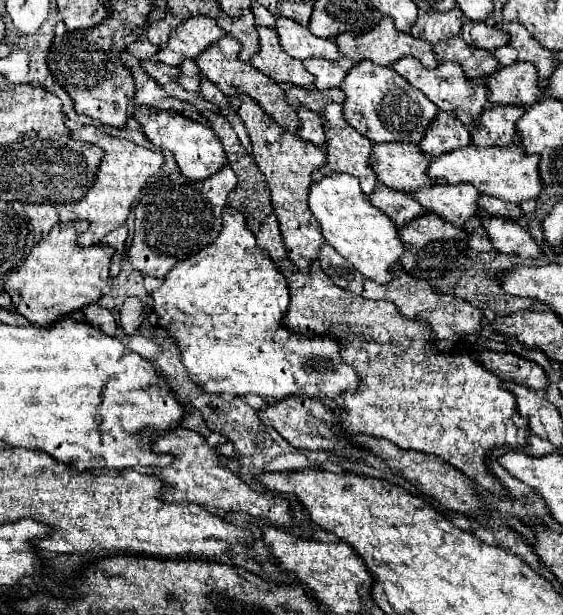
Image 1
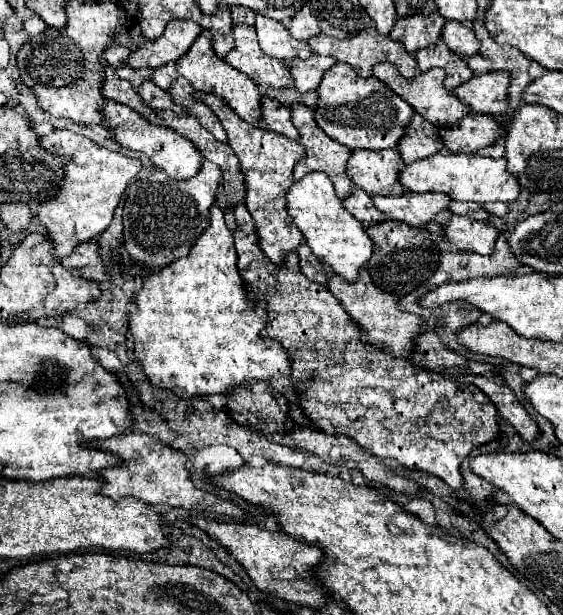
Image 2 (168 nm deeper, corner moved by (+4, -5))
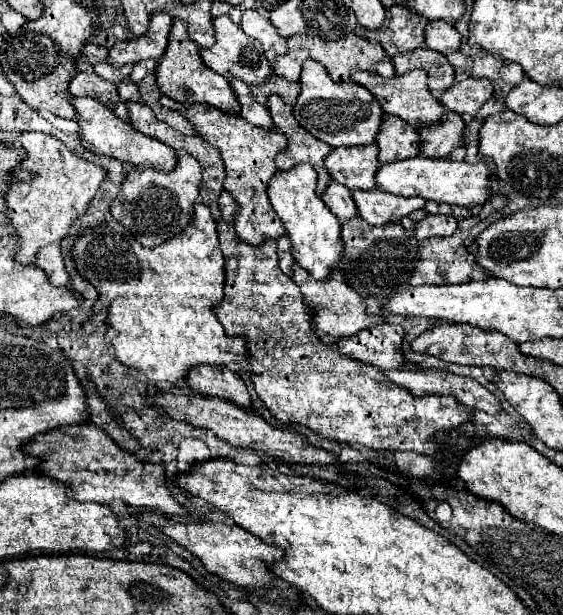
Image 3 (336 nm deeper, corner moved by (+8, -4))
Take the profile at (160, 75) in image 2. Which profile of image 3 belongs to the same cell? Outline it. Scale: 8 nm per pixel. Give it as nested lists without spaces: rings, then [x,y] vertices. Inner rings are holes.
[[[153,58],[143,60],[143,62],[137,62],[137,64],[133,66],[133,72],[131,72],[129,78],[131,78],[135,84],[139,84],[141,78],[145,78],[145,74],[155,72],[155,68],[157,68],[157,60],[153,60]]]

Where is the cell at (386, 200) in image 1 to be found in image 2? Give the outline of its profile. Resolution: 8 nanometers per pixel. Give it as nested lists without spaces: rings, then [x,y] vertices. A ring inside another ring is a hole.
[[[353,187],[351,195],[347,199],[343,199],[343,207],[365,227],[373,225],[373,223],[381,223],[385,217],[381,215],[381,211],[377,211],[373,207],[371,195],[367,195],[365,191],[361,191],[359,187]]]

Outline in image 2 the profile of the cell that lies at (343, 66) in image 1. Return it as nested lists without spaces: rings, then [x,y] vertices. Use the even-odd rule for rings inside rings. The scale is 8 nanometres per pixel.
[[[311,55],[309,59],[291,59],[289,61],[289,71],[295,81],[295,89],[305,93],[317,87],[321,83],[323,71],[327,71],[335,63],[333,57],[323,57],[323,55]]]

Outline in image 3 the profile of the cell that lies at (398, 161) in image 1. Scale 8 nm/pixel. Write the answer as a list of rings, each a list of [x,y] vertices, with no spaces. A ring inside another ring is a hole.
[[[377,146],[333,148],[325,158],[325,166],[331,178],[349,190],[373,190],[373,174],[381,166],[377,154]]]

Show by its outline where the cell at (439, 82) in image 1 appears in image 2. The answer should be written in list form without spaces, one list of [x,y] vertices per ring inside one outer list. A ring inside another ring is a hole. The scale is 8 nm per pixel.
[[[379,63],[377,67],[373,67],[371,75],[375,75],[381,83],[385,83],[403,101],[407,101],[417,115],[421,115],[423,119],[427,119],[429,123],[433,123],[437,127],[451,127],[453,123],[457,123],[461,119],[461,115],[471,113],[469,107],[465,107],[465,103],[461,103],[451,91],[447,91],[443,87],[445,75],[443,75],[441,69],[431,69],[427,73],[421,73],[421,75],[415,75],[411,79],[405,79],[405,77],[397,75],[397,69],[395,67],[389,67],[389,63]]]

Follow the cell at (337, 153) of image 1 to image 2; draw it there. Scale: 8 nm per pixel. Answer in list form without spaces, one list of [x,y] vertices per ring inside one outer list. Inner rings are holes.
[[[291,103],[291,121],[293,121],[293,125],[295,125],[297,131],[299,131],[299,135],[301,135],[301,145],[305,147],[305,153],[307,153],[305,159],[295,165],[295,171],[293,171],[295,181],[301,179],[303,175],[307,175],[309,171],[323,171],[323,173],[327,173],[327,177],[331,179],[331,183],[333,183],[333,187],[335,187],[335,195],[337,195],[339,199],[345,199],[345,197],[349,195],[349,191],[353,189],[353,183],[351,183],[351,179],[349,179],[347,173],[345,173],[345,165],[347,165],[349,155],[351,155],[351,149],[345,147],[345,145],[339,145],[339,143],[331,141],[323,131],[319,131],[319,127],[317,127],[317,123],[315,123],[315,119],[313,119],[313,109],[309,109],[309,107],[301,105],[301,103]]]

